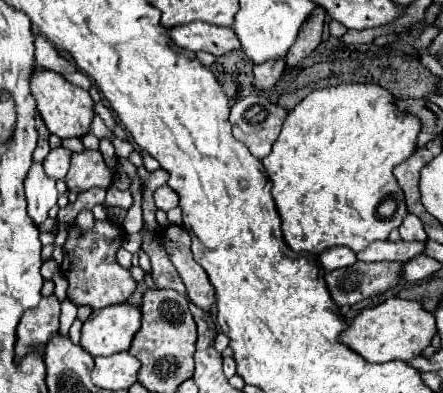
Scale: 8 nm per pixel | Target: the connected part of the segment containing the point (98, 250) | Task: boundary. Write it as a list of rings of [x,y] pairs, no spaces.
[[[96,222],[94,230],[84,236],[78,236],[76,228],[70,230],[68,240],[64,244],[64,262],[60,272],[68,278],[68,298],[74,304],[88,304],[92,308],[104,308],[110,304],[126,302],[128,296],[136,288],[136,280],[130,276],[126,268],[116,262],[116,250],[122,246],[122,228],[116,224]]]

